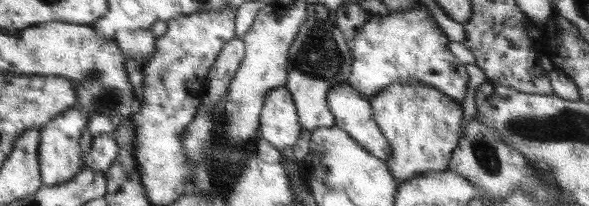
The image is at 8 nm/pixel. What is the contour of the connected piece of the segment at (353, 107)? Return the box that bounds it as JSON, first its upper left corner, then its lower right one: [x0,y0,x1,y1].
[328,85,392,161]

